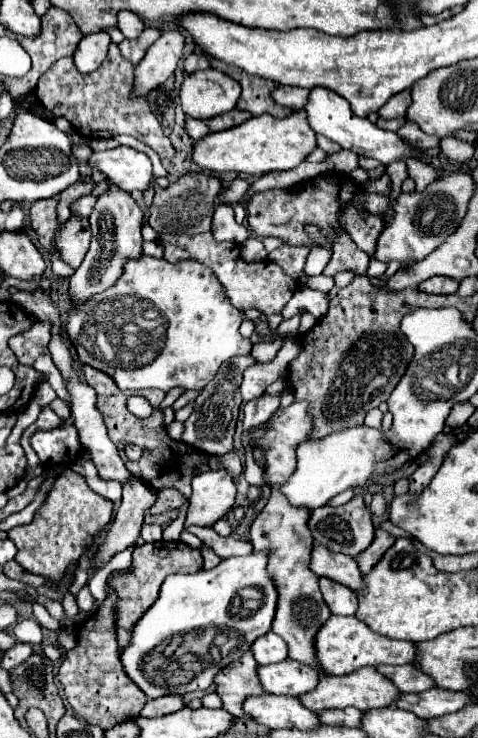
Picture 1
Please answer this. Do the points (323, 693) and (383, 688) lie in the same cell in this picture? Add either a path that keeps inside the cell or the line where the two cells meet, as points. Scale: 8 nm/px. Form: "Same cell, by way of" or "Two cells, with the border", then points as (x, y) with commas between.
Same cell, by way of (347, 681)

